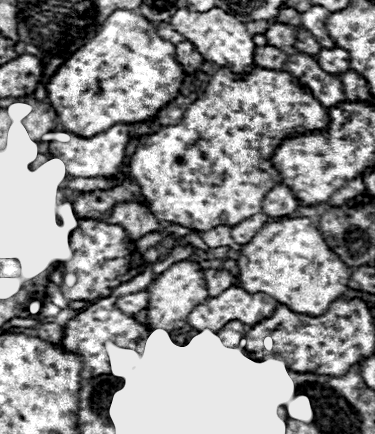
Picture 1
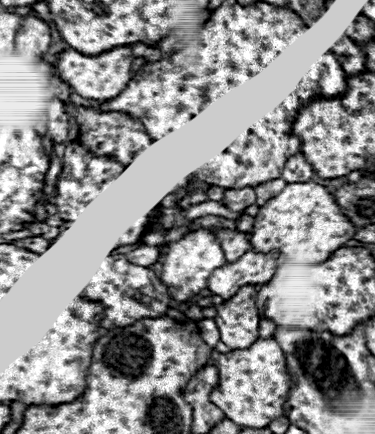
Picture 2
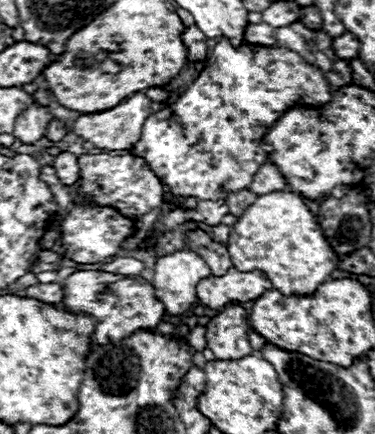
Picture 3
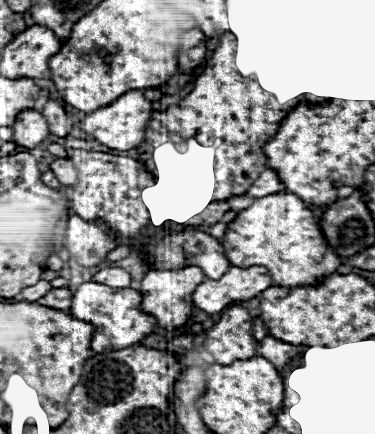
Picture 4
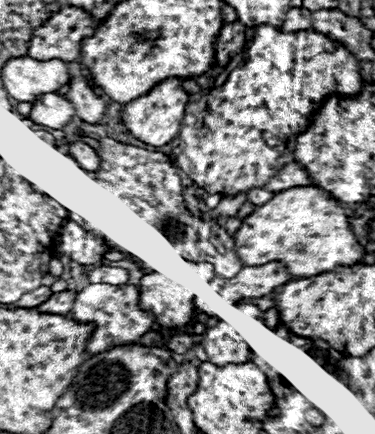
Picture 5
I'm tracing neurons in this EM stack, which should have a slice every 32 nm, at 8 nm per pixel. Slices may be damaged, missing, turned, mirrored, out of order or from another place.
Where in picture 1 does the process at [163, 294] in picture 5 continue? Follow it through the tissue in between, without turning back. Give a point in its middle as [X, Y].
[171, 297]

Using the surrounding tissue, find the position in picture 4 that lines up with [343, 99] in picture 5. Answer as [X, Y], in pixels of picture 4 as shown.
[311, 105]

